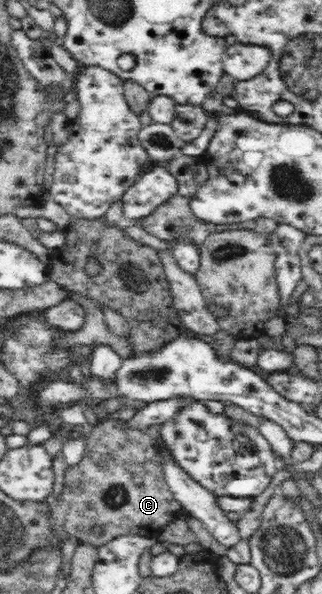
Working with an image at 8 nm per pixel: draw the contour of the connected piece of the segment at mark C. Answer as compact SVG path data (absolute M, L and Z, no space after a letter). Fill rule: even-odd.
M102 417L87 439L83 460L75 468L69 468L65 476L64 491L53 506L56 529L64 535L72 535L77 542L94 548L106 546L118 535L144 535L152 537L174 518L180 516L181 504L170 491L162 469L154 458L150 437L144 432L122 432L119 421Z

